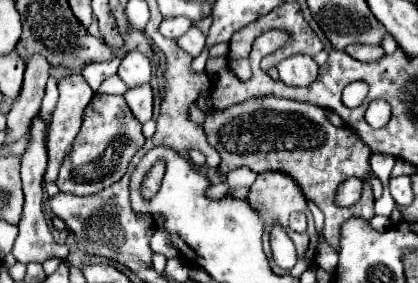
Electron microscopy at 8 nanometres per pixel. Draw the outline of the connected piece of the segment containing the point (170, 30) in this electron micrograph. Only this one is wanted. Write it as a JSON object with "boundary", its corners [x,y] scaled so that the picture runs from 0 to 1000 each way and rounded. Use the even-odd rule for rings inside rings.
{"boundary":[[[392,60],[383,81],[383,117],[392,131],[421,138],[421,131],[440,124],[455,102],[455,88],[459,88],[459,74],[445,60]]]}

